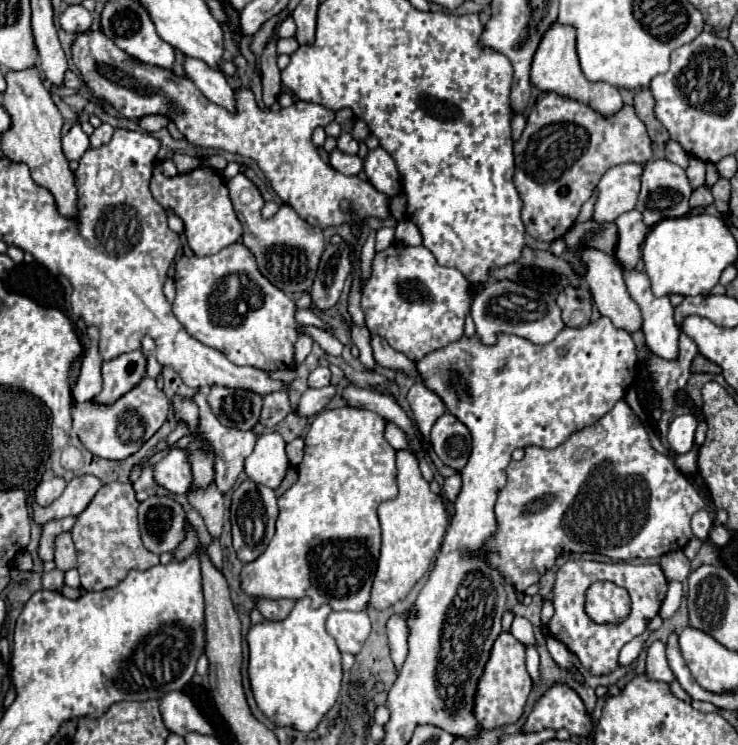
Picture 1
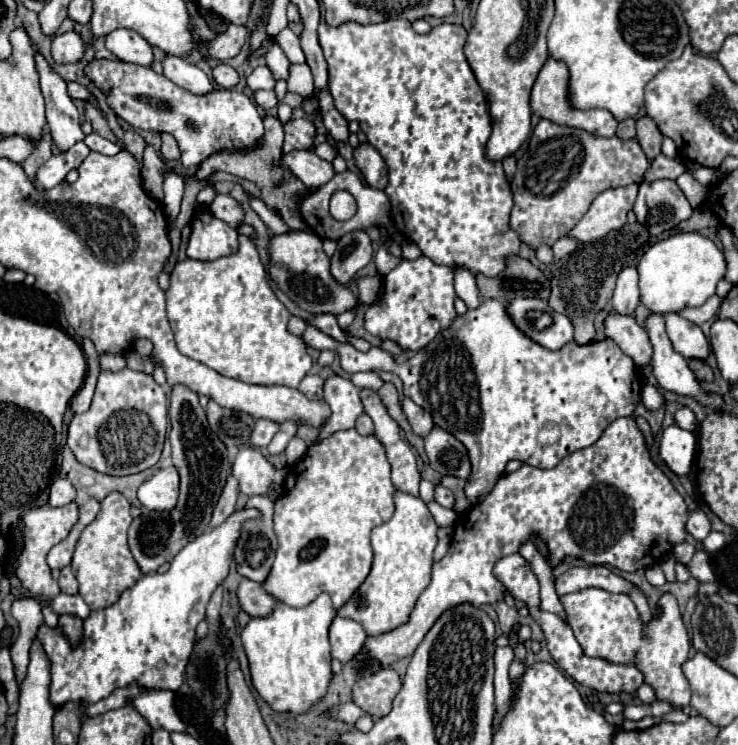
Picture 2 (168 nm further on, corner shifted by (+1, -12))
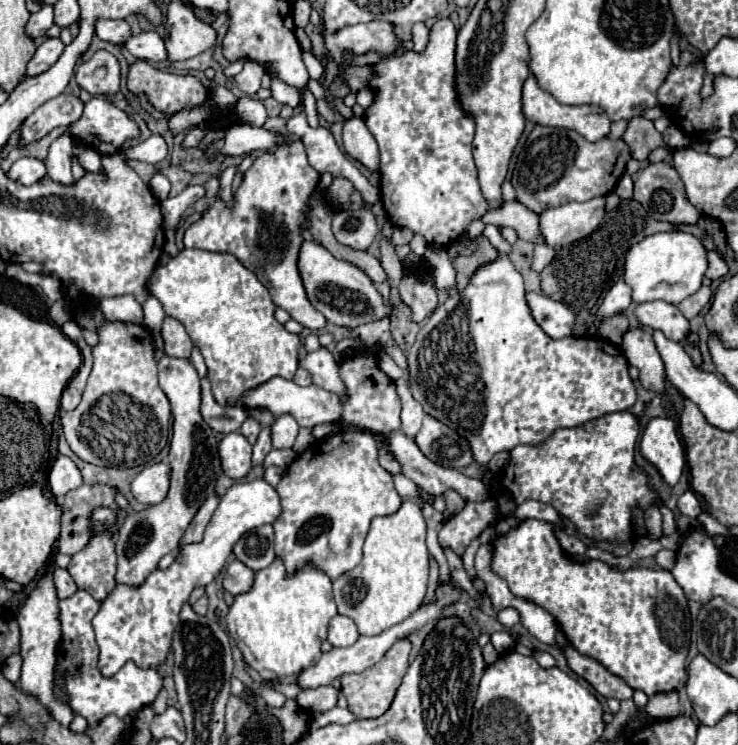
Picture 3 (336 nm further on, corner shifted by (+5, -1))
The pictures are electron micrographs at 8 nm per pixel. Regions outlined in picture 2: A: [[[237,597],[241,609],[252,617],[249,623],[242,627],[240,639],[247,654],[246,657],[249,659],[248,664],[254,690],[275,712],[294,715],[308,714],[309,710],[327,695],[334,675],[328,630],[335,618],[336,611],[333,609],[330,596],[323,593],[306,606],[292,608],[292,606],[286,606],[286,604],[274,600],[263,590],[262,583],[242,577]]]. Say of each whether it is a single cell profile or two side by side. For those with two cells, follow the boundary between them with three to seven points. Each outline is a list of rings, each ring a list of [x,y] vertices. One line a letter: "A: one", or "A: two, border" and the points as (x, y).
A: two, border (276, 601), (274, 608), (268, 615), (252, 617)

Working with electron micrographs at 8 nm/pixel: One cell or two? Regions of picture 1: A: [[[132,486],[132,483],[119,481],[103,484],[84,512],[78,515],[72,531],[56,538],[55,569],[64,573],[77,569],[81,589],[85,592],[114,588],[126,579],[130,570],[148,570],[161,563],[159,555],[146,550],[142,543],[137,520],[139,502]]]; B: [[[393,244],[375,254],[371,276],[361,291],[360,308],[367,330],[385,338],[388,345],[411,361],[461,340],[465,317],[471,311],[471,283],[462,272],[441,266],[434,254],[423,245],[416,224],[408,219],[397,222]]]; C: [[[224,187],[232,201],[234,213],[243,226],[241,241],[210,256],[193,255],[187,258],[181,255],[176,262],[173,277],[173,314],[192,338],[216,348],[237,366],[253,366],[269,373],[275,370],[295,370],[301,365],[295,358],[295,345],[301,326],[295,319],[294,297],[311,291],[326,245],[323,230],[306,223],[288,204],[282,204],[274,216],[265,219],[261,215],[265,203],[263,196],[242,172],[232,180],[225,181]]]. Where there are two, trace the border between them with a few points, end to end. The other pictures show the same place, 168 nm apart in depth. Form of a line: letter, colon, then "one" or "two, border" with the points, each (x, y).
A: two, border (70, 532), (76, 554), (77, 568)
B: two, border (394, 242), (405, 245), (422, 245)
C: two, border (240, 241), (253, 253), (257, 268), (279, 289), (286, 294), (294, 296)

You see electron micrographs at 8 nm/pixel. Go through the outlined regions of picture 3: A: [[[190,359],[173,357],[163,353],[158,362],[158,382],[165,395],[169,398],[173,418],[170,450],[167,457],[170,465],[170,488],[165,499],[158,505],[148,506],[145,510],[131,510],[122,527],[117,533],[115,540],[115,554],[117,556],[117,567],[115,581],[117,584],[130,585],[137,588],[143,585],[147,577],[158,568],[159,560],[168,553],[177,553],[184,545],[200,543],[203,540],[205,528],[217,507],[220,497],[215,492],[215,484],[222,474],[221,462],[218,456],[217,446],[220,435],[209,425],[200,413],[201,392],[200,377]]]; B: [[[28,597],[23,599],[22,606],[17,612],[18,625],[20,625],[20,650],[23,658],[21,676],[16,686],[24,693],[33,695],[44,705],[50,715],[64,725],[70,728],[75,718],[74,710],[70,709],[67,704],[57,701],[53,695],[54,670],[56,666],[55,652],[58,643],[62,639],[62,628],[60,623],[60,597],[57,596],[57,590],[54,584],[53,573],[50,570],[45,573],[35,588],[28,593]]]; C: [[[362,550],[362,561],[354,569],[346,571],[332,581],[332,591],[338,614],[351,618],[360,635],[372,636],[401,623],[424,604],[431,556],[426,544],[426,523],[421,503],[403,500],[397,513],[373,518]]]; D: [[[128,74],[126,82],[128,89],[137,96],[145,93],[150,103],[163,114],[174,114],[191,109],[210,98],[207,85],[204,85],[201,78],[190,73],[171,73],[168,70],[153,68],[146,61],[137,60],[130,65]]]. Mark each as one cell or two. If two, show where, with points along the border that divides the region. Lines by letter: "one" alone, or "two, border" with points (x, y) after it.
A: two, border (214, 494), (210, 495), (196, 510), (180, 537), (179, 548)
B: one
C: one
D: one

